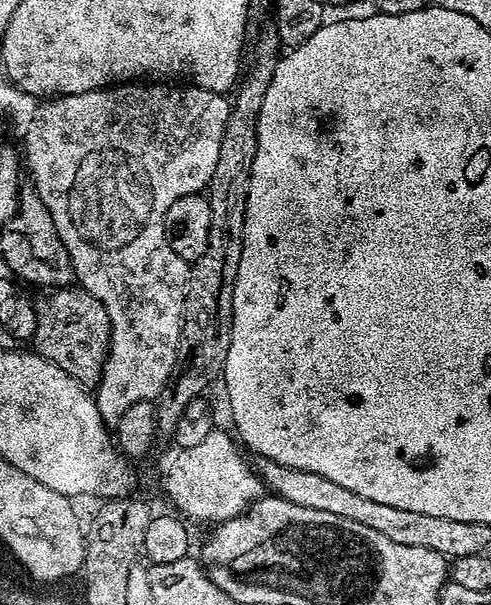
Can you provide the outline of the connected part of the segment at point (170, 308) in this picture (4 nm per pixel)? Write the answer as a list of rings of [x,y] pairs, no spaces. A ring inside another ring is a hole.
[[[120,82],[115,86],[99,88],[93,92],[70,94],[45,99],[37,103],[34,119],[30,121],[30,130],[22,138],[22,156],[26,161],[26,172],[32,175],[31,187],[42,198],[46,210],[50,210],[50,218],[54,218],[54,226],[58,230],[58,238],[62,238],[62,246],[66,246],[66,254],[70,254],[72,265],[76,271],[79,287],[86,289],[102,306],[106,306],[106,314],[110,314],[112,323],[112,340],[108,344],[108,357],[104,363],[104,372],[100,375],[100,383],[94,389],[96,406],[105,422],[115,422],[138,402],[155,401],[172,376],[172,367],[176,364],[176,351],[180,345],[180,327],[184,321],[184,295],[188,289],[189,261],[183,260],[168,245],[164,233],[166,210],[178,202],[178,198],[186,198],[203,193],[207,189],[210,178],[214,174],[214,166],[218,166],[218,150],[222,150],[222,134],[226,130],[230,100],[227,95],[199,88],[191,82],[185,88],[175,88],[172,82]]]

